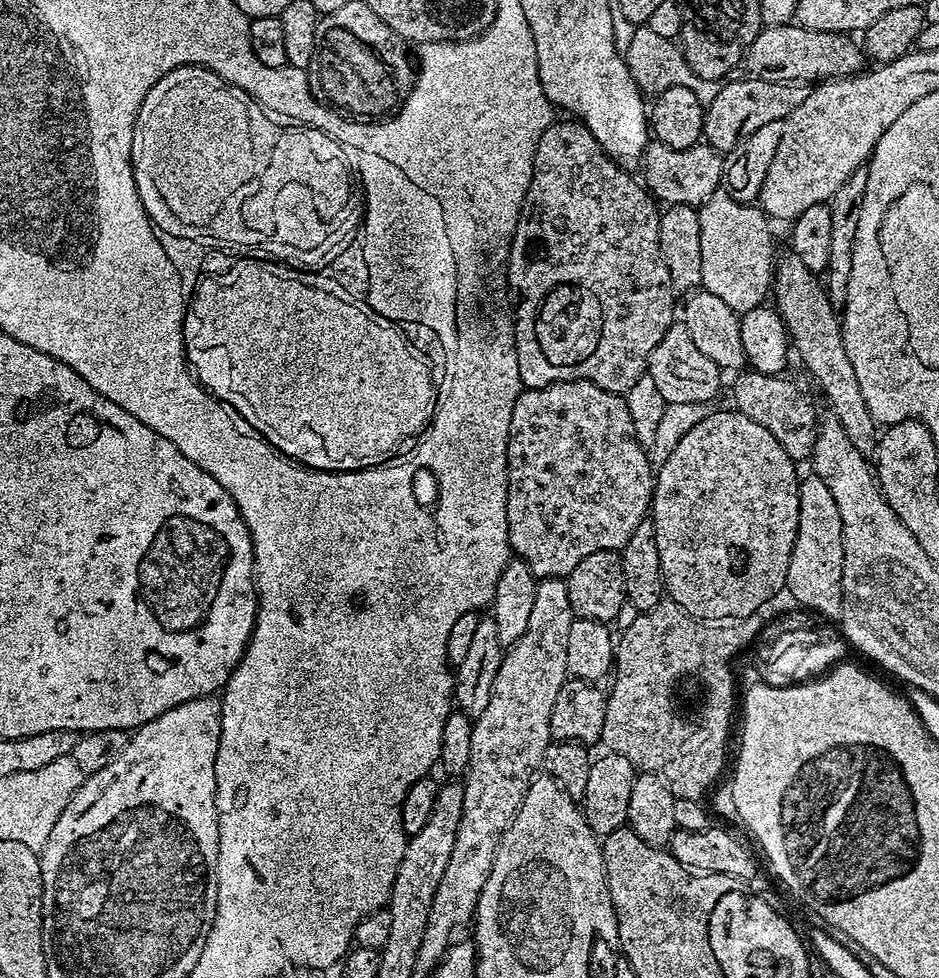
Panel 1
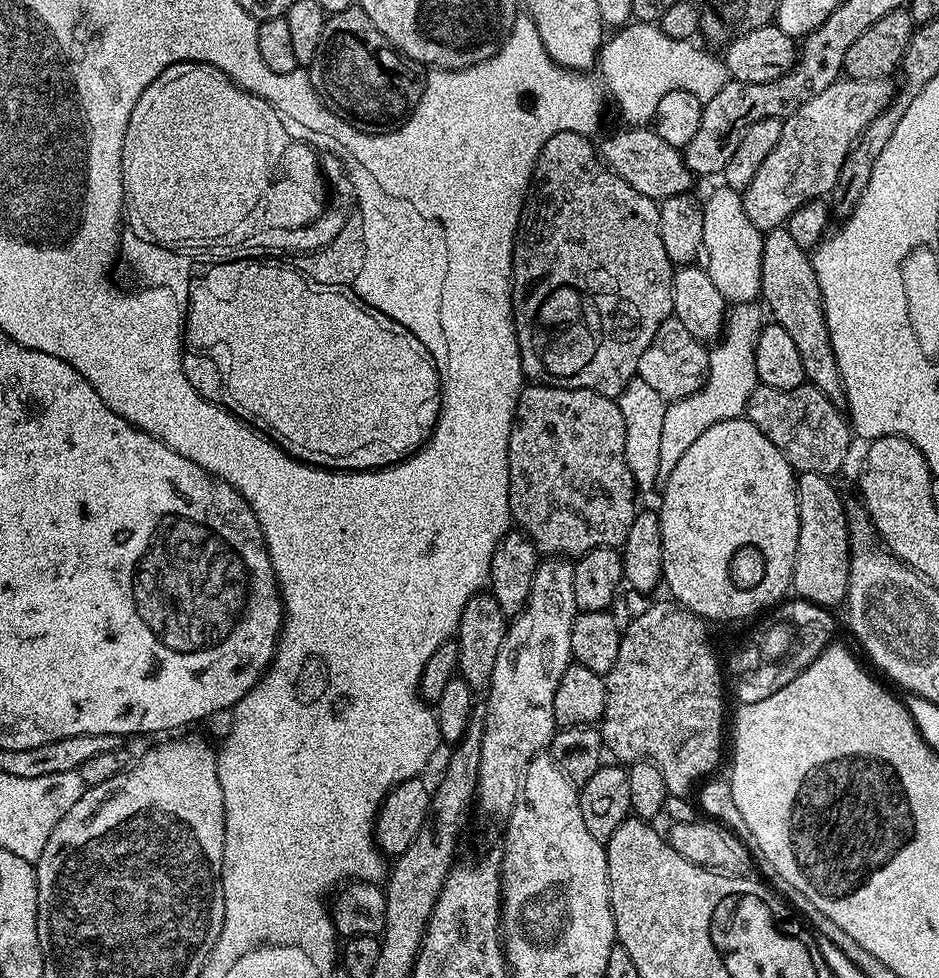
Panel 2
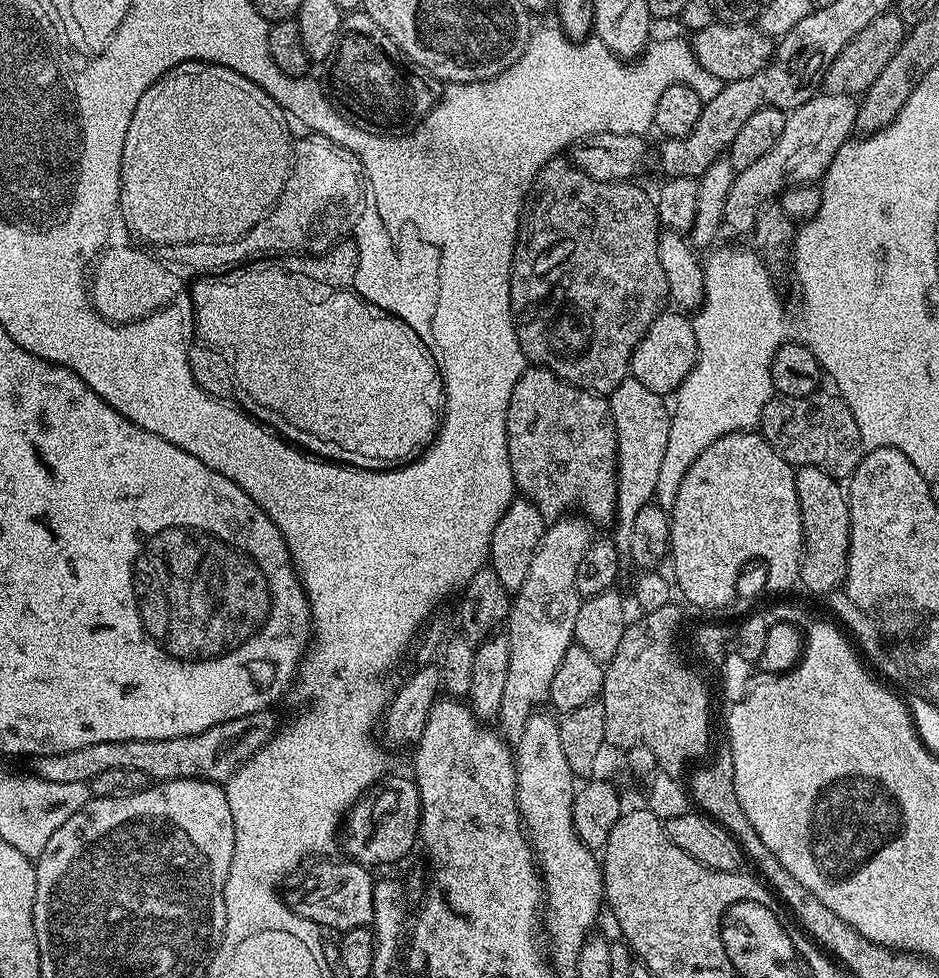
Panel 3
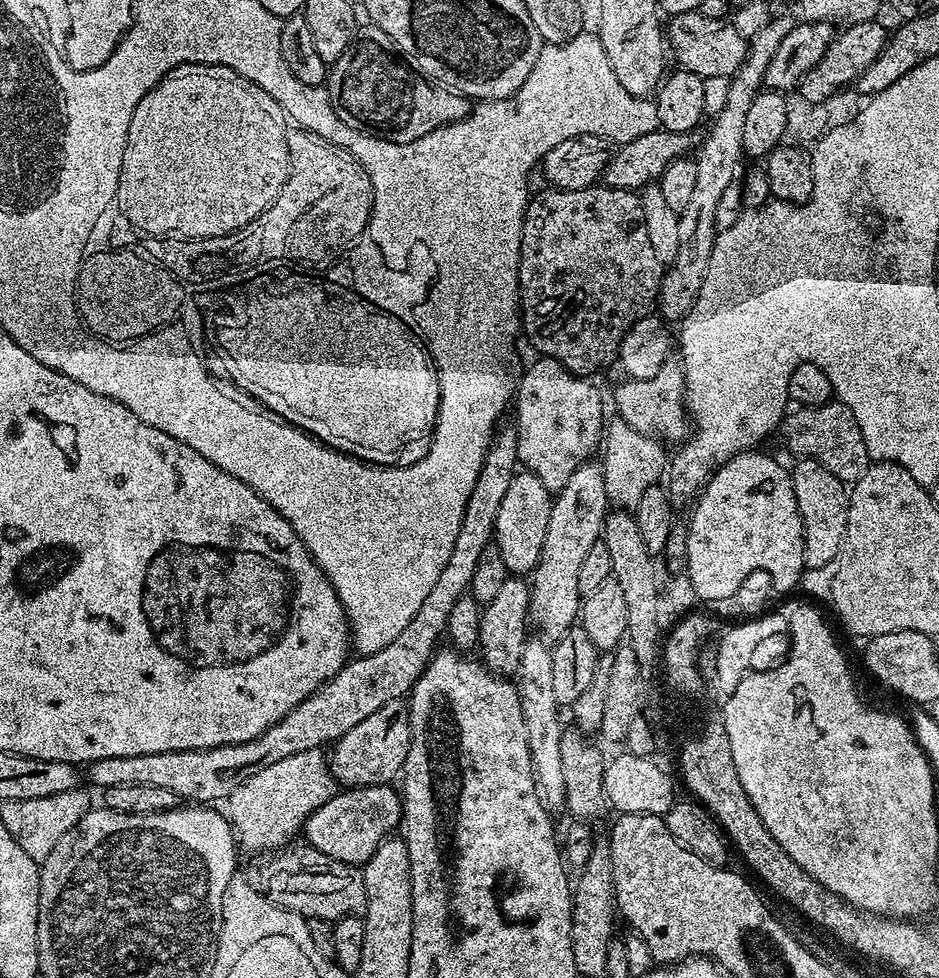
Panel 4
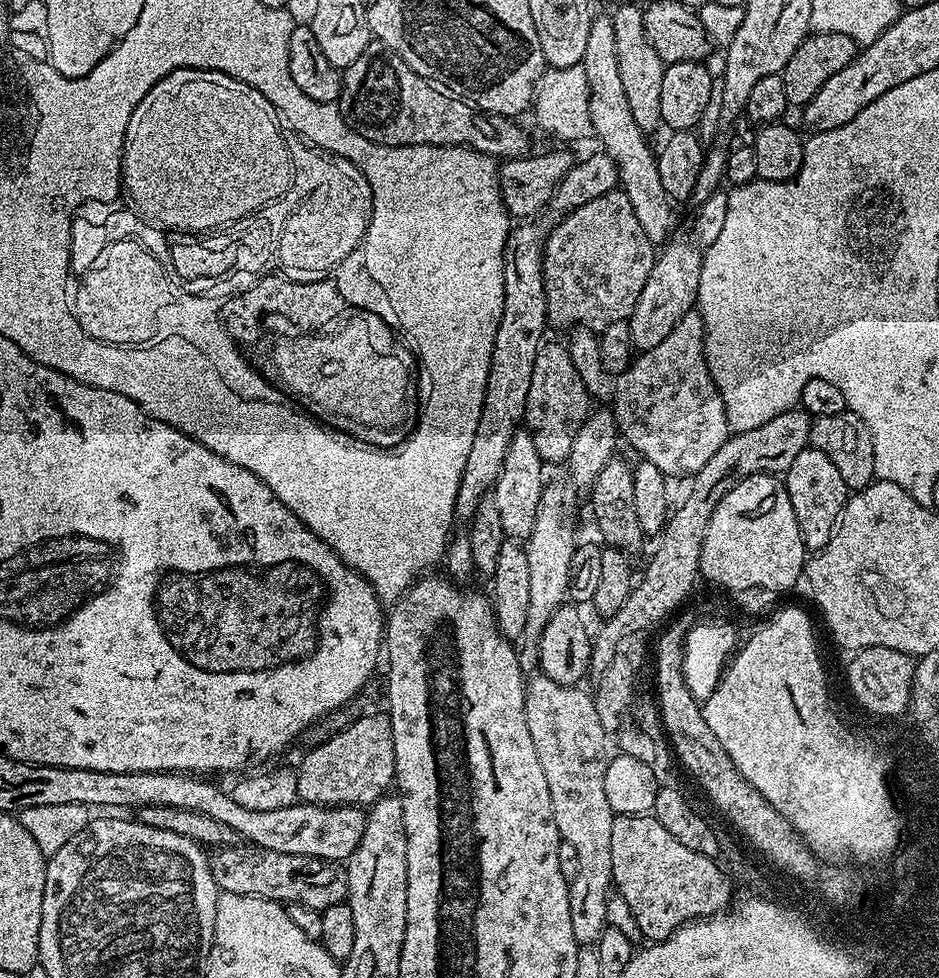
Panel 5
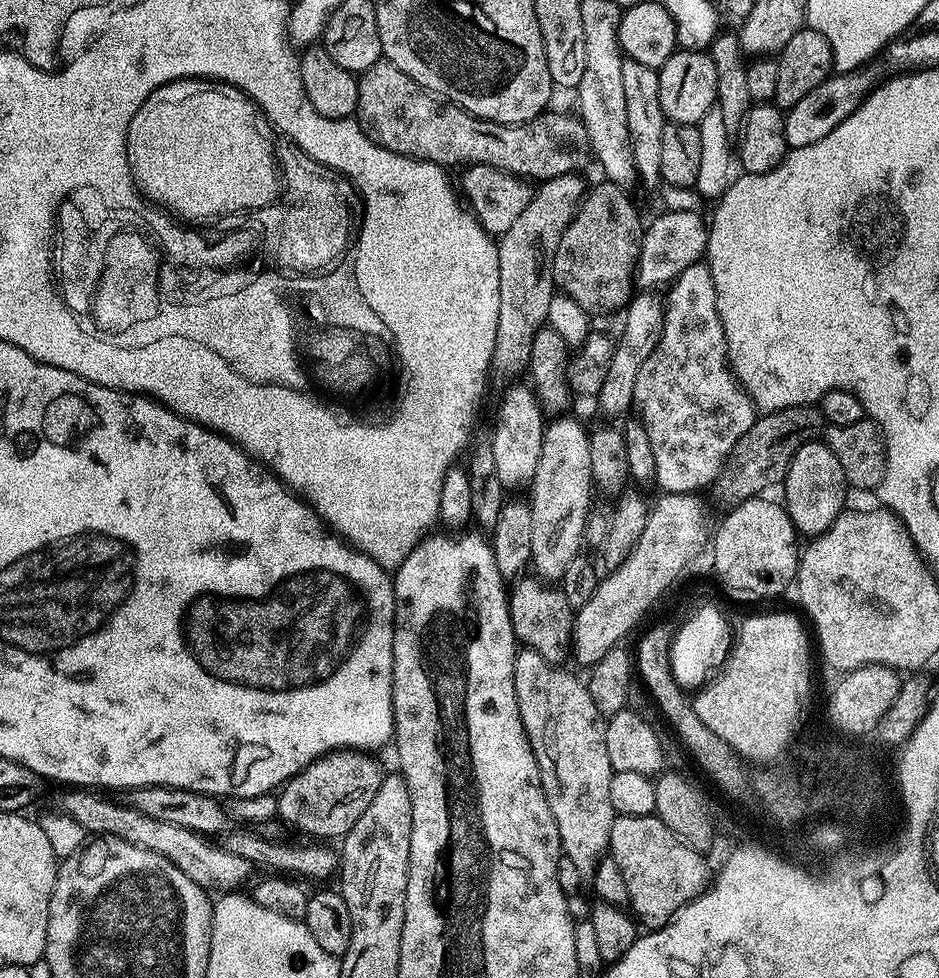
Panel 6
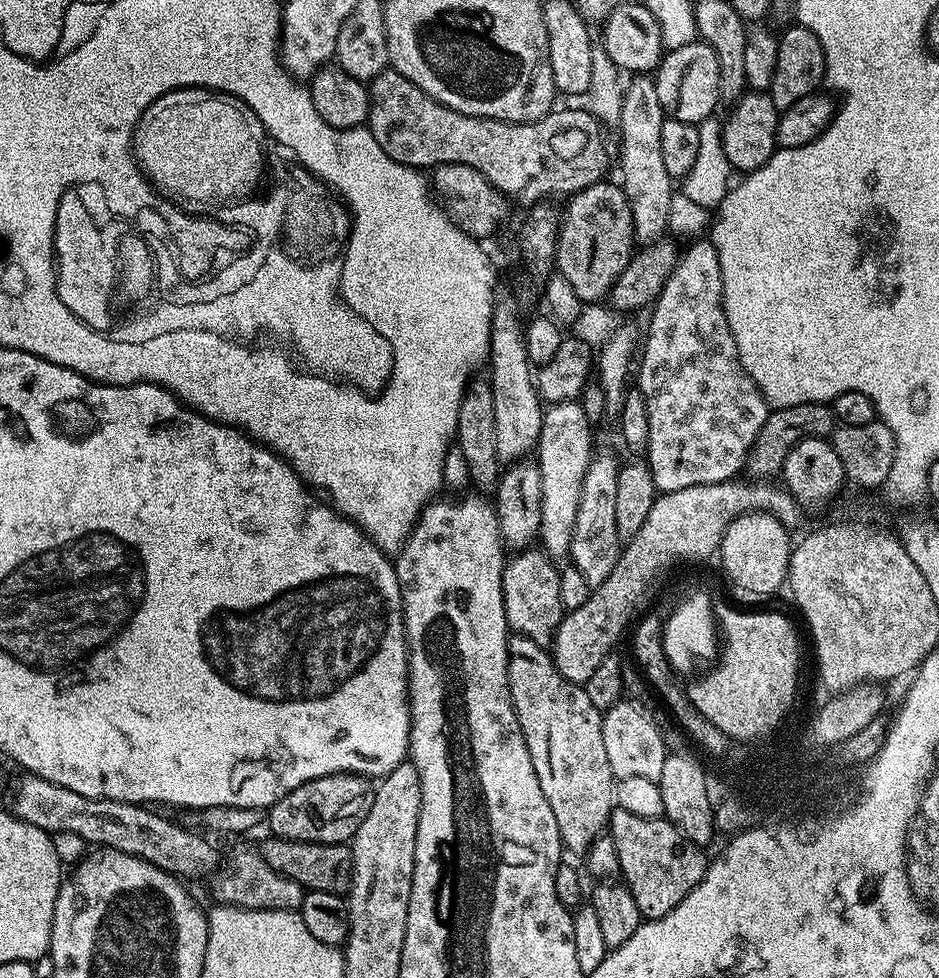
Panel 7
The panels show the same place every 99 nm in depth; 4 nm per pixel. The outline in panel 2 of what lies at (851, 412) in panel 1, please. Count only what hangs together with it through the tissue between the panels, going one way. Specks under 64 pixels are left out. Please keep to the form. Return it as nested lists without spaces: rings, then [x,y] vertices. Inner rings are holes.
[[[787,227],[765,231],[763,238],[760,290],[763,303],[766,308],[768,303],[768,308],[772,311],[771,319],[780,324],[782,330],[786,330],[786,334],[790,334],[790,338],[797,343],[805,379],[816,388],[820,388],[832,401],[841,403],[846,396],[844,384],[837,366],[837,358],[834,356],[833,344],[830,342],[824,300],[821,298],[821,287],[818,286],[811,257],[794,241]]]

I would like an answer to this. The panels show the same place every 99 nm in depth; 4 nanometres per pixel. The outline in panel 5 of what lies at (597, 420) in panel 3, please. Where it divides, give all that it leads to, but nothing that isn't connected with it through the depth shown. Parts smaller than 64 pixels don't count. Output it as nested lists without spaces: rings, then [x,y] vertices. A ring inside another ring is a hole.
[[[563,343],[541,344],[538,354],[534,358],[534,374],[530,374],[530,394],[526,394],[523,423],[526,431],[534,438],[534,446],[538,446],[538,454],[545,465],[552,466],[567,461],[570,446],[574,446],[574,438],[582,426],[582,422],[590,411],[590,397],[582,378],[578,378],[578,370],[574,370],[574,362],[570,362],[570,354]]]

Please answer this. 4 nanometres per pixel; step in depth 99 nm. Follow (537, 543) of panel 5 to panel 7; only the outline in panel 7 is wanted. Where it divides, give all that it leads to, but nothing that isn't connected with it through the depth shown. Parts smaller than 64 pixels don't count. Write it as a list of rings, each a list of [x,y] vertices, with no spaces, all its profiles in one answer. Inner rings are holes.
[[[576,400],[548,404],[544,408],[542,430],[534,456],[542,474],[542,524],[538,544],[553,558],[567,557],[570,550],[574,518],[578,514],[578,502],[582,494],[582,482],[594,455],[592,430],[594,424],[588,420],[582,404]]]

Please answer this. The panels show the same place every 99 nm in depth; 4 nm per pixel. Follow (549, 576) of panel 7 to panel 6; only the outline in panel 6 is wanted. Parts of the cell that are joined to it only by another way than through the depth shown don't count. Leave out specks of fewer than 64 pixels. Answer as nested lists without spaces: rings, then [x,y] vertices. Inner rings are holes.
[[[520,578],[515,581],[516,584],[511,585],[510,595],[508,597],[508,609],[510,610],[510,618],[512,619],[512,629],[516,635],[517,641],[525,649],[542,654],[542,658],[546,658],[546,662],[560,666],[565,663],[564,659],[569,659],[572,651],[572,625],[574,623],[574,610],[570,606],[570,602],[566,602],[563,592],[559,587],[549,586],[540,578]]]

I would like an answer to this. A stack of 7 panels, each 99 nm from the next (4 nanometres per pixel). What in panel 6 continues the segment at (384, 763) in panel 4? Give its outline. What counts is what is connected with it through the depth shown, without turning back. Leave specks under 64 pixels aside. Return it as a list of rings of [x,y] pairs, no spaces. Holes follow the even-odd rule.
[[[337,750],[319,756],[313,764],[306,766],[288,779],[276,796],[276,810],[279,819],[312,838],[342,838],[366,814],[366,806],[374,802],[378,786],[382,786],[386,772],[380,769],[375,755],[364,750]]]

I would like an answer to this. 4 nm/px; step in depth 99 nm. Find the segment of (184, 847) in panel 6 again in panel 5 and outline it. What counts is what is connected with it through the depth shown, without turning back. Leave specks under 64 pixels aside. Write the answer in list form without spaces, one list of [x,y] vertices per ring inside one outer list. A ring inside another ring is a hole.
[[[225,846],[211,857],[210,863],[214,882],[220,892],[229,892],[239,896],[257,896],[263,900],[277,901],[285,906],[301,904],[317,910],[343,904],[348,899],[348,873],[339,863],[330,860],[306,858],[302,854],[274,854],[274,850],[255,846]]]

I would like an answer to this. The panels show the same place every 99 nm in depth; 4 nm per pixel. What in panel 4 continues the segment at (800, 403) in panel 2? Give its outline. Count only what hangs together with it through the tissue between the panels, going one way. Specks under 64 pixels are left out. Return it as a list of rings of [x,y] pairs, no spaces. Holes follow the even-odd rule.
[[[829,402],[809,408],[793,407],[782,421],[783,432],[784,444],[793,452],[793,457],[826,466],[826,470],[844,481],[845,485],[855,484],[862,474],[866,474],[870,463],[866,442],[862,438],[862,430],[858,430],[858,422],[854,422],[854,414],[850,414],[846,405]]]

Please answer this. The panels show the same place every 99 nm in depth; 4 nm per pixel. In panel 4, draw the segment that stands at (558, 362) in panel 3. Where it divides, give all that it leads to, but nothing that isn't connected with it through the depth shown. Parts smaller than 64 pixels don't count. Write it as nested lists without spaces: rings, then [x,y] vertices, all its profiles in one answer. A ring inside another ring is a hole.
[[[551,186],[545,187],[545,192],[540,192],[531,197],[528,202],[528,208],[524,211],[524,225],[522,226],[522,242],[520,243],[520,302],[519,311],[522,313],[522,336],[529,340],[540,356],[549,356],[558,362],[562,362],[562,366],[566,366],[566,370],[570,370],[576,376],[585,378],[591,377],[591,372],[596,372],[599,368],[604,368],[607,364],[615,365],[620,354],[620,343],[625,334],[630,330],[630,326],[634,322],[638,322],[644,316],[649,315],[657,307],[658,297],[660,294],[660,283],[664,277],[666,268],[658,262],[658,254],[654,254],[654,246],[650,246],[650,238],[646,235],[646,218],[642,215],[642,202],[639,195],[633,190],[618,190],[617,188],[605,188],[603,186],[593,186],[591,188],[583,188],[582,190],[562,190]]]

